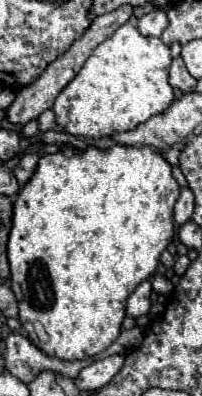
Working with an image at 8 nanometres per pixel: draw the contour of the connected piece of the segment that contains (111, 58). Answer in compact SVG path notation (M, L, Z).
M130 18L110 38L96 46L96 50L84 62L82 70L76 74L76 78L60 92L52 108L56 112L56 122L64 126L66 132L70 132L72 136L86 136L92 140L98 140L100 136L110 136L112 132L134 130L138 124L152 118L154 114L164 112L172 104L174 88L168 84L170 62L170 48L162 42L162 38L142 36L138 32L138 20Z

